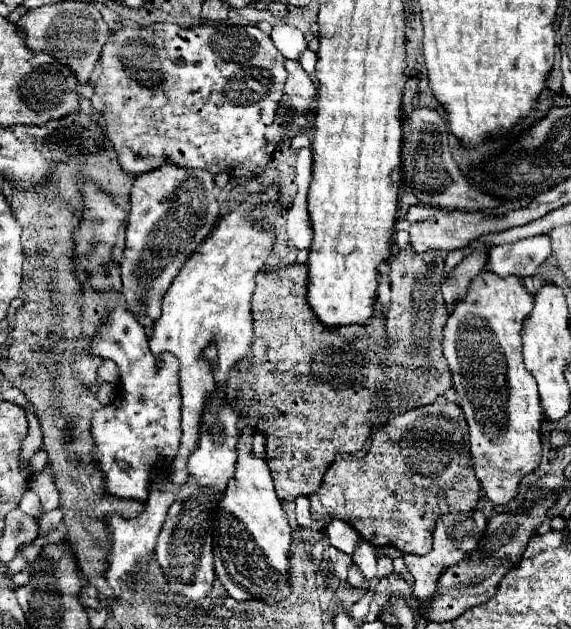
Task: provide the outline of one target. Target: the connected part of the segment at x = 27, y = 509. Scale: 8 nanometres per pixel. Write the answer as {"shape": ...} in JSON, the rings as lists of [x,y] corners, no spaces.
{"shape":[[[27,490],[27,492],[25,492],[23,500],[19,502],[19,508],[21,508],[23,514],[33,516],[33,518],[39,518],[41,512],[43,512],[43,510],[41,510],[41,504],[39,504],[39,496],[37,496],[33,490]]]}

